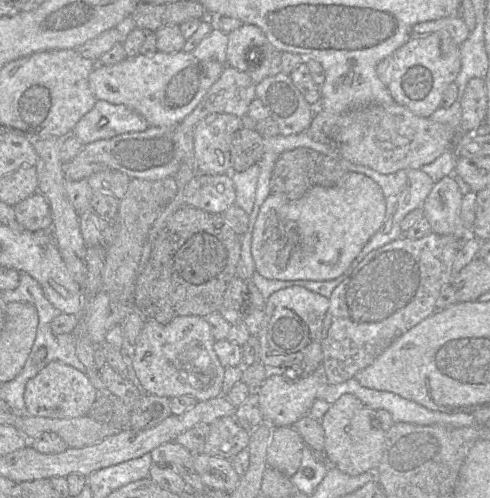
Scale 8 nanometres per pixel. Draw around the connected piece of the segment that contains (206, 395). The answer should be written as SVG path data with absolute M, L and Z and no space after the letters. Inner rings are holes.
M179 316L167 324L145 320L133 348L132 365L147 394L173 398L190 396L206 401L222 395L225 368L215 351L215 339L206 318Z

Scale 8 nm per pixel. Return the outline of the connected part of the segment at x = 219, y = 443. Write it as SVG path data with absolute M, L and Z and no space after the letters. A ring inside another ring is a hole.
M235 416L217 418L209 425L209 434L201 452L232 459L248 447L250 433L237 422Z

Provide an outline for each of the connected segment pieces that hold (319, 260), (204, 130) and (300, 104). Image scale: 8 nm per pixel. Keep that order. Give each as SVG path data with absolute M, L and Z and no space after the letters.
M347 172L333 186L313 186L298 199L271 193L260 207L251 254L255 271L271 280L331 280L343 275L381 227L386 201L371 178Z
M213 113L202 119L194 131L196 171L212 175L229 174L232 138L242 128L241 118L232 114Z
M285 73L268 76L258 83L255 96L269 109L269 117L277 123L280 135L283 136L305 132L315 116L312 105L305 100L301 92L293 84L290 76Z

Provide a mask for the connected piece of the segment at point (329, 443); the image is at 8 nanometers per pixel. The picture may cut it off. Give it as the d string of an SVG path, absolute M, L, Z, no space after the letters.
M344 394L331 404L320 420L325 438L325 460L350 476L375 471L383 455L385 439L385 431L372 425L375 419L376 410L368 408L352 394Z

